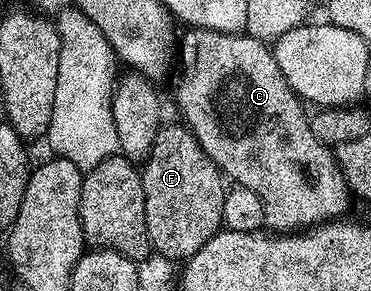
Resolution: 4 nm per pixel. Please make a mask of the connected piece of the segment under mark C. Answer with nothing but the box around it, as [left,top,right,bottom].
[175,28,349,232]

